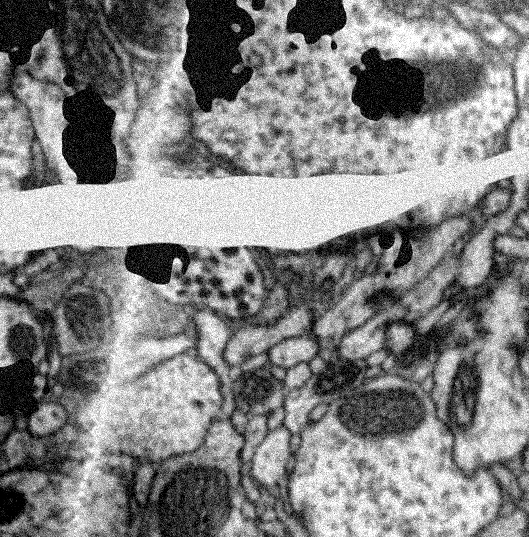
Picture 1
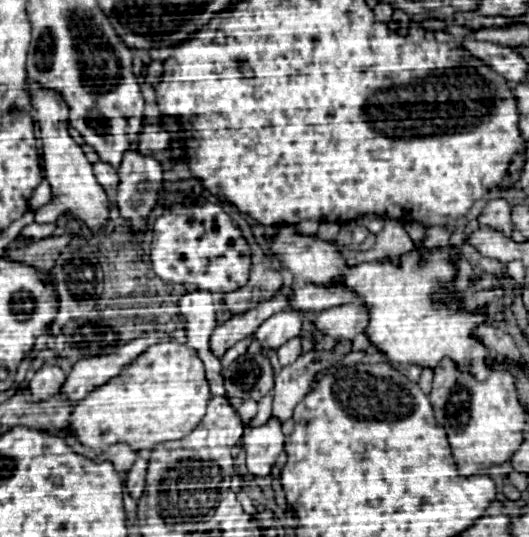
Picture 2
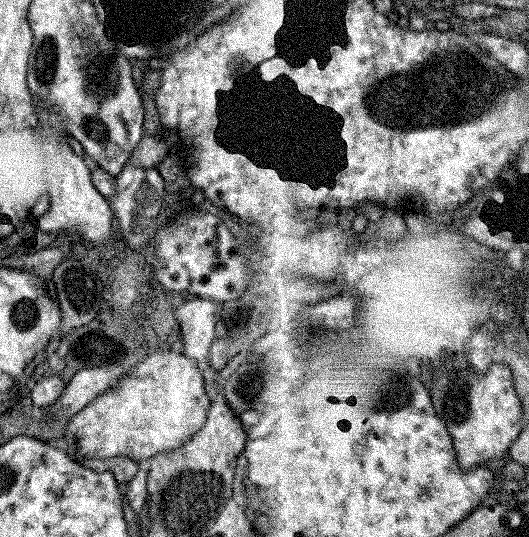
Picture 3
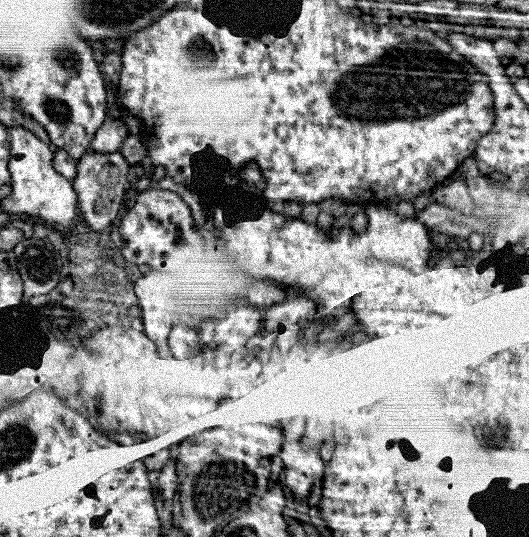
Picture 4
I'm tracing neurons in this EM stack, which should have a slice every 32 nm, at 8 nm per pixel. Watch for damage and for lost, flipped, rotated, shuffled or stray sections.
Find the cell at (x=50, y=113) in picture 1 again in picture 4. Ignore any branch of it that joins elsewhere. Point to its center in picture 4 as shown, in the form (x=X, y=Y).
(x=37, y=190)

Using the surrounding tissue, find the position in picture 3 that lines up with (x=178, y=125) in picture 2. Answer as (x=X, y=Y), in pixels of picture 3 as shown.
(x=179, y=135)

